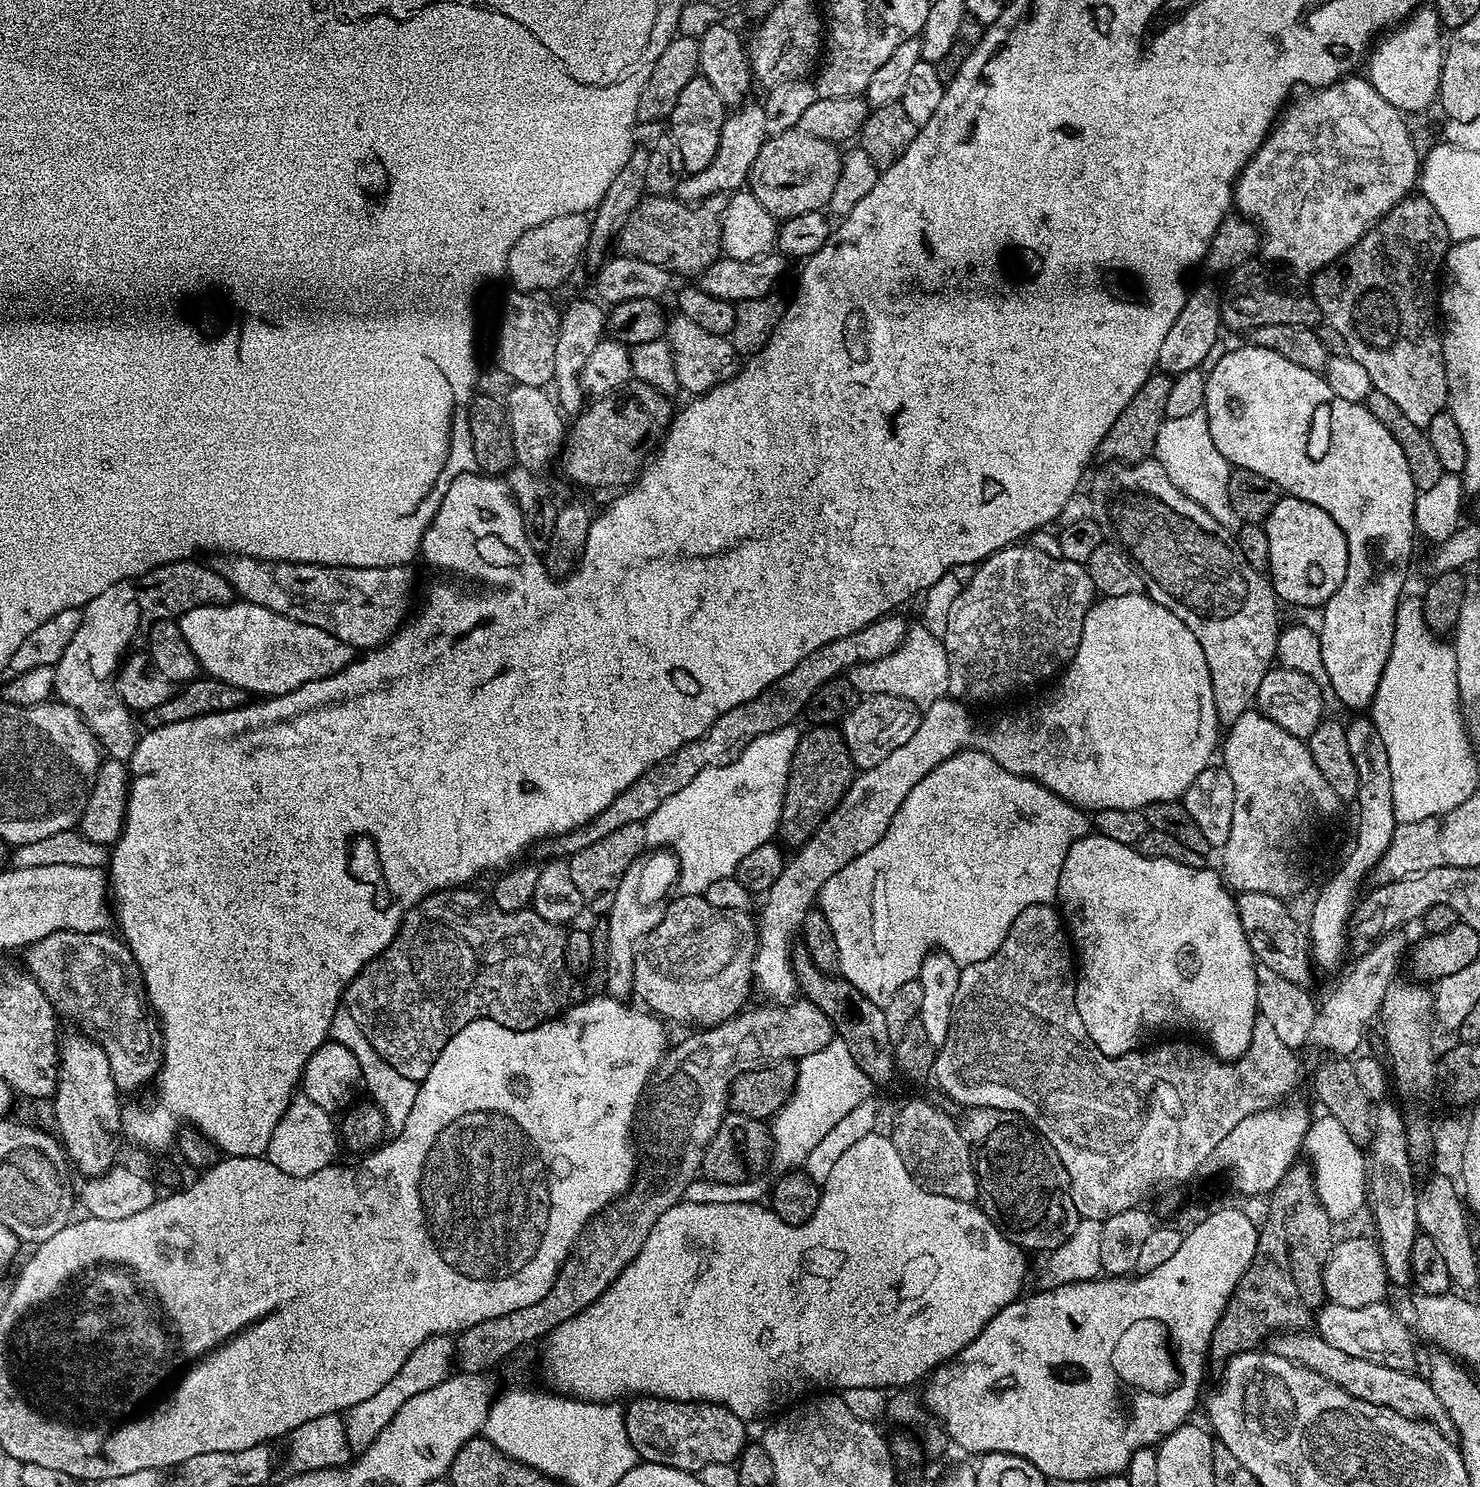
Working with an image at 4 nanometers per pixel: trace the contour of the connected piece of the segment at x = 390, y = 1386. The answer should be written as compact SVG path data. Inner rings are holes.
M451 1335L432 1336L422 1342L422 1346L418 1346L418 1350L414 1350L414 1354L406 1358L402 1370L398 1370L398 1374L394 1374L394 1378L390 1378L390 1382L386 1382L386 1386L378 1390L378 1394L373 1394L372 1397L366 1398L366 1402L358 1402L358 1406L348 1409L343 1421L349 1449L356 1454L365 1452L370 1442L374 1442L374 1438L378 1438L378 1434L382 1434L382 1430L390 1426L390 1418L394 1418L394 1414L402 1410L403 1404L414 1398L414 1394L430 1390L438 1386L438 1382L448 1379L454 1368L455 1356L456 1346Z

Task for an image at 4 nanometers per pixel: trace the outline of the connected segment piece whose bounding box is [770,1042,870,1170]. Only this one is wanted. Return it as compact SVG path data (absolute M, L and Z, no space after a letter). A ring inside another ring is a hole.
M833 1042L827 1048L804 1056L798 1061L796 1070L796 1089L779 1112L770 1121L774 1164L780 1170L796 1170L805 1163L807 1155L814 1146L838 1125L846 1114L860 1102L869 1099L870 1082L858 1070L850 1050L842 1042Z

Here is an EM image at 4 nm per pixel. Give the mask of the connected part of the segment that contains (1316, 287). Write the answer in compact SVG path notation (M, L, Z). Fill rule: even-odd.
M1409 194L1398 201L1376 224L1372 225L1368 229L1368 233L1353 248L1345 252L1336 263L1331 264L1328 268L1323 268L1310 280L1310 284L1312 284L1310 294L1315 298L1316 305L1320 308L1321 317L1327 324L1334 326L1334 330L1338 330L1338 334L1342 334L1342 339L1346 341L1348 347L1348 355L1354 358L1354 362L1358 362L1363 366L1366 374L1370 374L1373 389L1386 394L1386 398L1390 398L1390 402L1394 402L1394 406L1398 406L1398 410L1411 424L1423 429L1427 429L1430 418L1434 418L1448 407L1444 341L1441 329L1438 327L1438 277L1441 275L1444 257L1448 255L1449 247L1450 241L1446 230L1446 222L1442 222L1442 218L1438 218L1438 210L1434 210L1434 206L1430 206L1430 202L1424 195Z

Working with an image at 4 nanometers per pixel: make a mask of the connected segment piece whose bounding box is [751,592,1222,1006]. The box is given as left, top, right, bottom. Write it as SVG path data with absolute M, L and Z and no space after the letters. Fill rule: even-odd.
M1144 592L1105 596L1093 603L1082 622L1078 650L1052 686L1052 692L1046 693L1037 704L1008 712L993 724L975 724L964 709L967 707L955 698L938 699L923 709L918 730L903 746L886 754L878 766L853 775L852 784L838 806L814 830L812 837L800 845L793 855L797 856L785 863L778 882L763 897L751 975L755 987L757 984L772 999L769 1001L783 1006L797 995L796 976L792 973L792 935L801 931L805 914L817 903L820 887L834 878L842 866L850 866L858 854L866 854L870 846L878 846L906 794L951 756L969 750L986 754L1010 774L1036 780L1081 810L1143 810L1154 802L1180 800L1190 782L1213 763L1212 755L1215 752L1217 755L1222 727L1215 712L1206 656L1185 623Z

